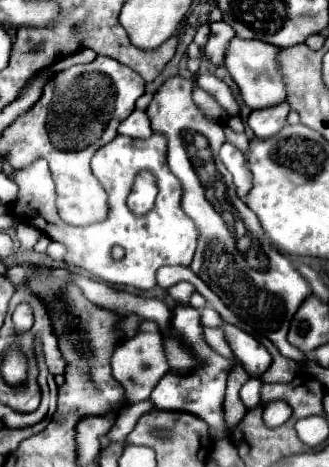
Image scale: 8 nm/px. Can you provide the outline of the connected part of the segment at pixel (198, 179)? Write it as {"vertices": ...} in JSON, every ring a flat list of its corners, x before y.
{"vertices":[[184,77,168,79,154,95,146,113,152,121,152,131,160,131,168,137,168,165,182,183,180,207,200,231,190,269,202,277,244,323,268,337,284,357,302,363,308,355,288,345,286,333,294,313,312,295,312,289,292,259,272,249,258,217,238,197,230,171,218,159,220,145,226,141,220,123,204,117,194,105,192,81]]}

